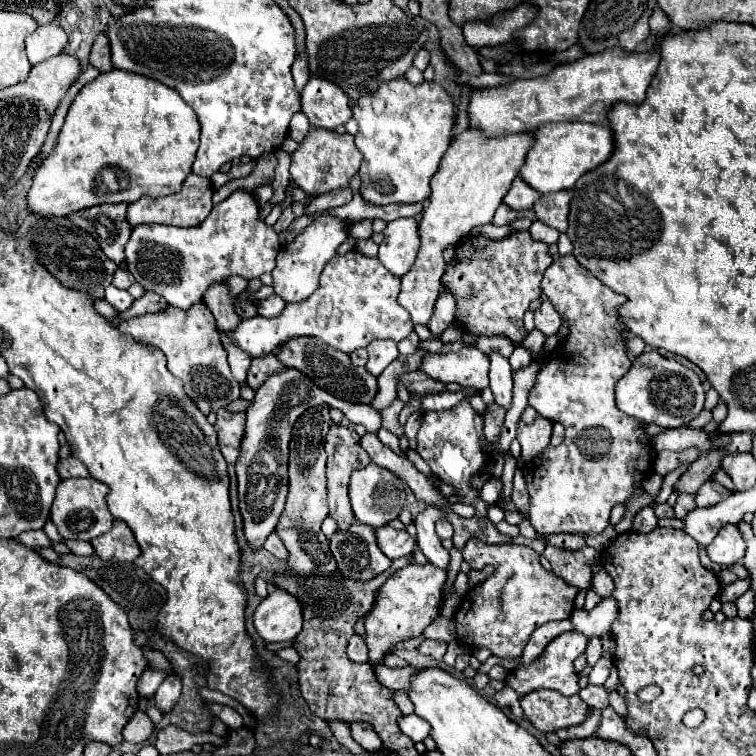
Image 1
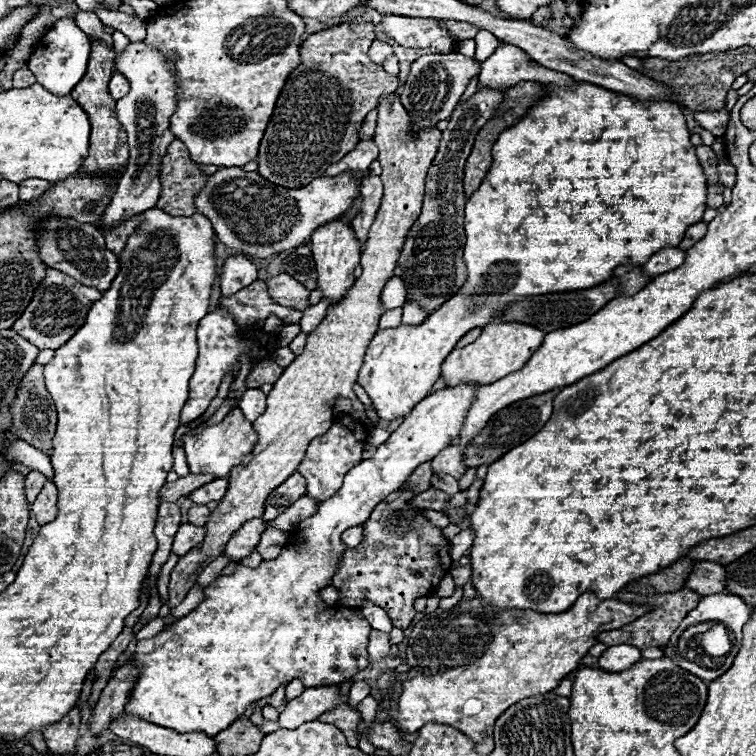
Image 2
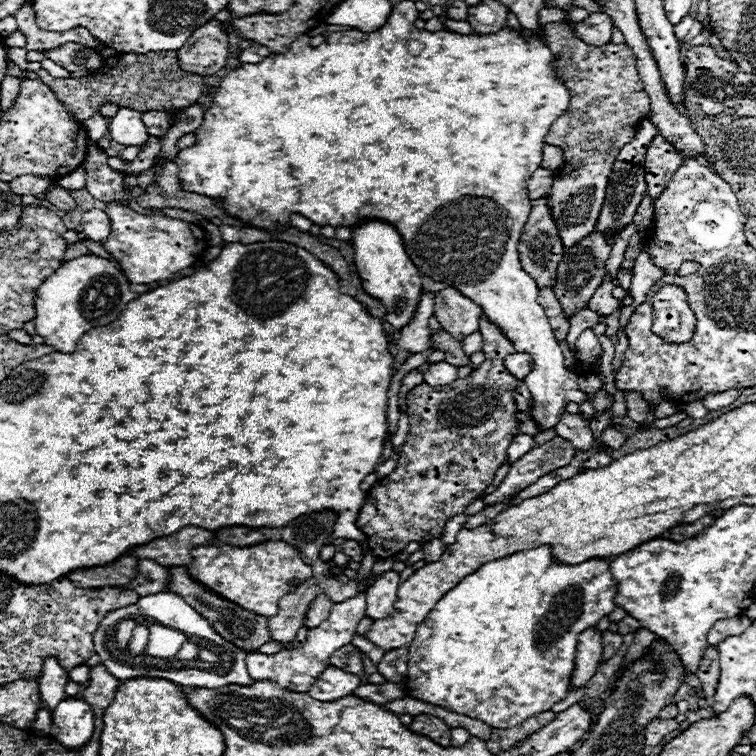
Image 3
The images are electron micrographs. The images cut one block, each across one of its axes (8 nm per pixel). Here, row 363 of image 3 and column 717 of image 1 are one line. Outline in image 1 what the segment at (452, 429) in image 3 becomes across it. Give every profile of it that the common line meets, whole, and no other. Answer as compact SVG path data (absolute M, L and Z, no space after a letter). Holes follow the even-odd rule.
M712 480L704 482L696 494L696 506L698 508L706 508L706 506L714 506L718 502L722 502L726 496L732 496L732 492Z

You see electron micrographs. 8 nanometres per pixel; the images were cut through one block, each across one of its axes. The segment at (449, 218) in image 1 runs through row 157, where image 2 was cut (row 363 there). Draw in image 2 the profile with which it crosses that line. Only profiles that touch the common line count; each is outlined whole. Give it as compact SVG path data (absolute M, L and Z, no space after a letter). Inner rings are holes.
M506 322L506 324L488 324L482 328L482 334L464 348L454 348L448 358L442 364L442 378L446 380L446 386L456 386L462 380L478 382L478 384L492 384L498 378L520 370L530 356L540 348L544 340L544 332L530 326L530 324L518 324L518 322Z

